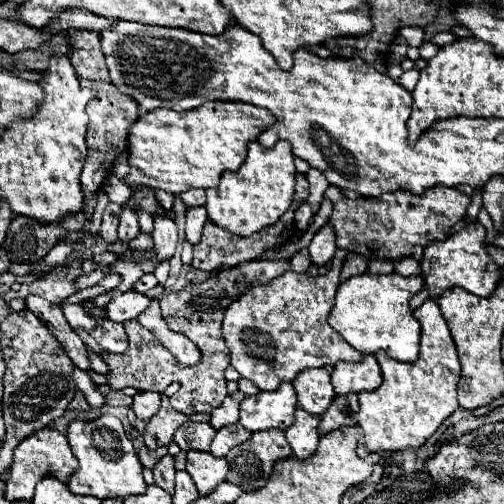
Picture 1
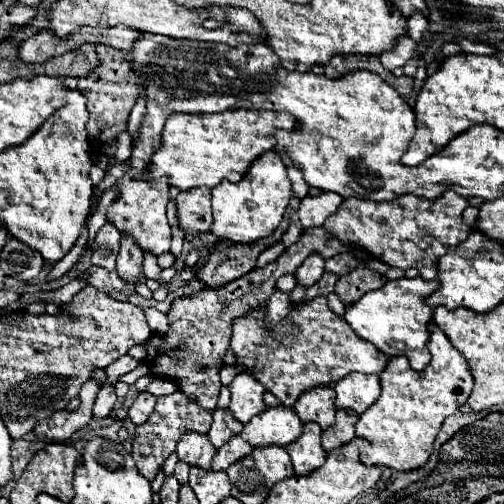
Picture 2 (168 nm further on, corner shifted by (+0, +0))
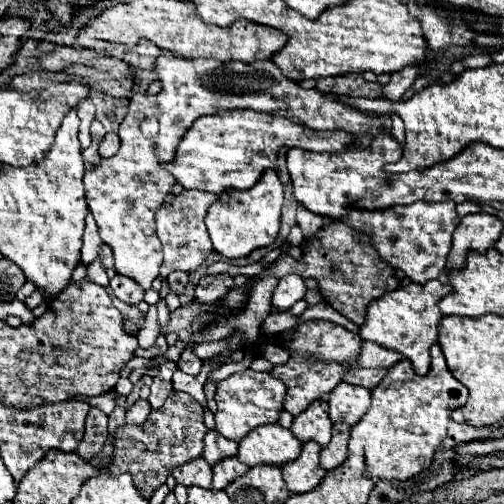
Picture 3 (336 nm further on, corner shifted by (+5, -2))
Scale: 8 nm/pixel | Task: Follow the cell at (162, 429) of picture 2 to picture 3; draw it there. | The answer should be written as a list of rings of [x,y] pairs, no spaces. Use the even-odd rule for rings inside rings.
[[[172,391],[164,403],[162,409],[152,411],[144,425],[130,427],[120,425],[114,433],[114,455],[112,463],[108,465],[110,475],[130,473],[134,479],[134,487],[138,493],[150,501],[152,493],[166,483],[166,479],[172,475],[172,469],[178,465],[184,465],[188,461],[194,461],[202,455],[204,449],[204,407],[190,397],[188,393]]]

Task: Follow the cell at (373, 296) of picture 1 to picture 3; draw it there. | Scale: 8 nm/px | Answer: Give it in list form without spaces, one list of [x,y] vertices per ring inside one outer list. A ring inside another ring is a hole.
[[[438,279],[424,285],[410,283],[408,287],[390,291],[386,297],[380,297],[368,305],[366,323],[360,327],[360,337],[364,341],[374,341],[382,347],[402,353],[406,359],[410,359],[418,375],[426,375],[430,369],[430,347],[438,343],[438,325],[444,317],[438,309],[438,301],[452,291],[454,289],[450,283],[440,283]]]

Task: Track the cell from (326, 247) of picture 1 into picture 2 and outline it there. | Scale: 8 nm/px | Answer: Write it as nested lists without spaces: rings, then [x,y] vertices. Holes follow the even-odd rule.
[[[311,253],[311,255],[303,261],[303,265],[297,269],[295,275],[297,275],[297,281],[299,281],[301,285],[311,287],[313,283],[317,283],[317,281],[321,279],[323,271],[325,271],[325,259],[323,259],[321,255],[317,255],[317,253]]]

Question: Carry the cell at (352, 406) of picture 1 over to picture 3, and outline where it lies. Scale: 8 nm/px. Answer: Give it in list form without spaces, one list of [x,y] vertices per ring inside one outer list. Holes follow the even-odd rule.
[[[336,427],[332,431],[330,445],[326,449],[322,449],[322,453],[320,453],[320,465],[322,465],[324,471],[332,471],[332,469],[340,467],[346,461],[346,457],[348,457],[346,445],[348,445],[348,429],[340,431]]]

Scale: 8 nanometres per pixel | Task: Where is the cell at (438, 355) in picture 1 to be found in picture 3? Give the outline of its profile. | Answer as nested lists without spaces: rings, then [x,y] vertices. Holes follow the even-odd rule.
[[[438,345],[432,347],[432,365],[428,375],[420,377],[414,373],[410,361],[400,361],[398,365],[388,369],[388,375],[380,381],[380,385],[372,391],[372,405],[366,411],[366,415],[350,429],[350,441],[348,451],[350,455],[358,455],[364,461],[364,475],[370,479],[382,479],[382,481],[406,481],[418,475],[420,471],[428,469],[434,457],[434,451],[446,437],[448,419],[454,409],[462,407],[468,399],[468,389],[456,381],[446,367],[442,349]]]

